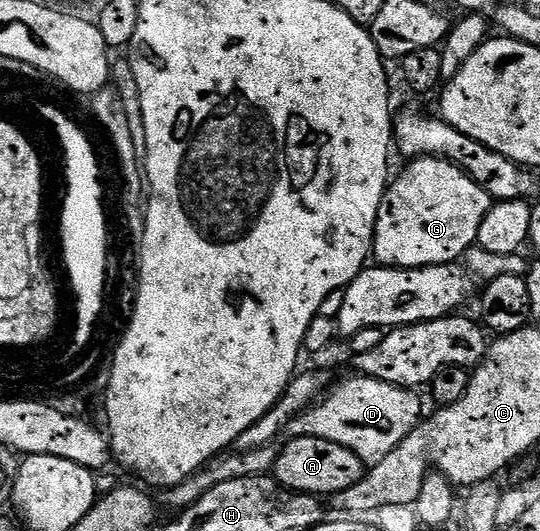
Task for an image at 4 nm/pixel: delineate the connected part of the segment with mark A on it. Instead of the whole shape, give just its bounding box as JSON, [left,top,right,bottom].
[272,436,364,497]

